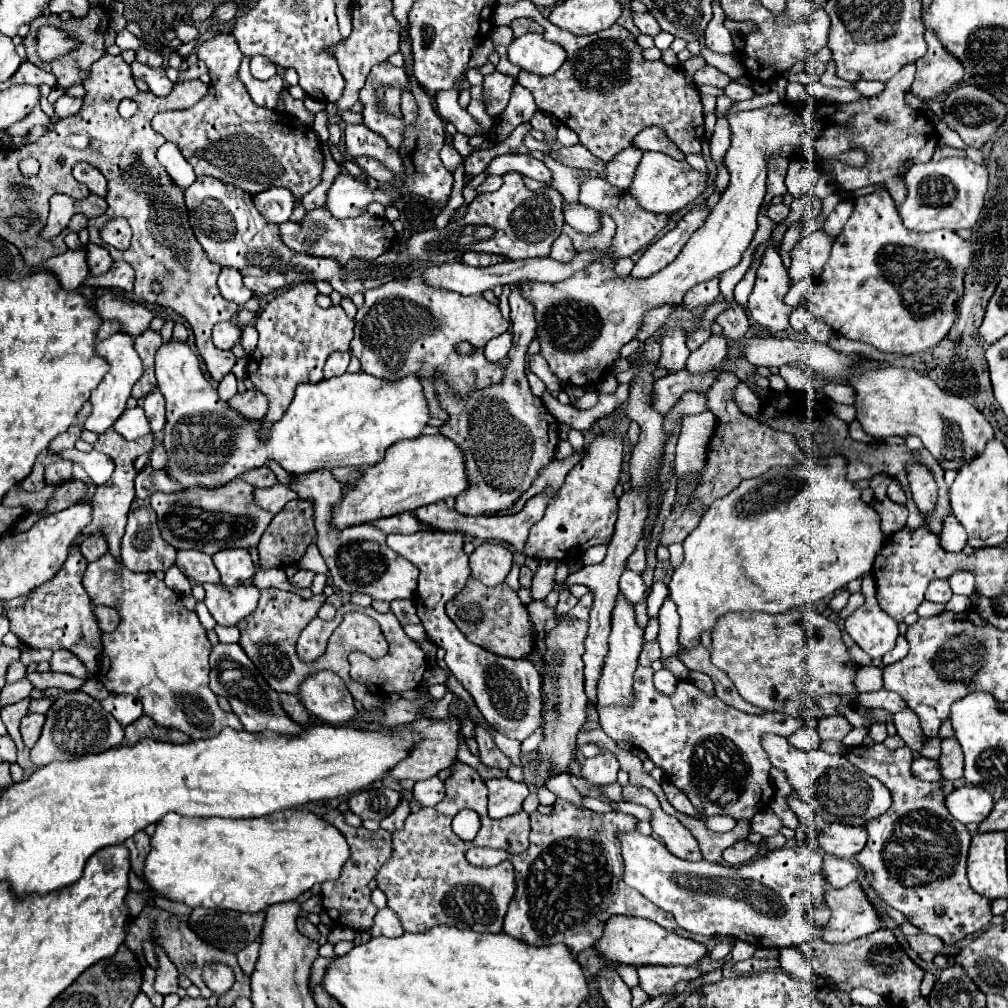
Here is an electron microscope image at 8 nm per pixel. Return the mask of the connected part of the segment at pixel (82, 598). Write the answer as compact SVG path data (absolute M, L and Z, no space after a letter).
M72 548L64 566L58 570L56 578L44 582L34 594L28 606L20 610L10 610L10 630L28 646L28 648L50 648L50 650L70 650L84 664L90 674L96 674L100 668L102 646L100 646L100 628L96 616L92 614L92 602L82 586L82 576L86 562L78 548Z

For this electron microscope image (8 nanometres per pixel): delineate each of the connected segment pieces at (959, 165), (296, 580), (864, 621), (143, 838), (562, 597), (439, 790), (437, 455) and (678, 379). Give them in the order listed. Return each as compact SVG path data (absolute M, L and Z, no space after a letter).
M942 158L930 160L928 164L914 164L906 176L906 198L900 204L898 212L908 230L914 232L934 232L940 228L960 230L972 228L984 206L984 194L988 188L986 166L974 164L970 158Z
M298 570L298 572L290 578L290 584L296 586L296 588L310 588L312 578L314 578L314 572L310 572L310 570Z
M871 573L862 579L861 592L865 603L846 618L844 630L868 656L876 660L894 648L898 622L878 606L876 582Z
M140 830L136 832L132 838L128 838L128 842L124 842L124 846L130 850L130 864L132 864L132 870L142 876L142 868L144 868L144 860L148 856L148 850L150 850L150 836Z
M554 582L553 590L559 591L559 599L558 606L556 606L556 614L566 614L568 610L572 610L572 608L576 606L578 598L574 598L574 596L570 594L569 589L561 588L557 583Z
M436 776L428 778L428 780L422 780L422 782L416 782L414 800L420 806L424 806L424 808L436 806L442 798L444 798L444 782L438 780Z
M444 434L418 436L414 440L396 442L396 446L388 448L388 454L380 464L364 468L360 482L356 482L352 490L346 490L342 502L334 508L332 524L336 528L344 528L400 512L412 512L426 504L456 498L468 488L470 482L464 450Z
M682 370L680 374L670 374L654 382L652 386L652 408L656 412L666 414L672 408L672 402L684 394L684 390L694 386L700 386L700 390L708 390L712 382L716 380L716 372L708 374L708 378L688 378L688 372Z

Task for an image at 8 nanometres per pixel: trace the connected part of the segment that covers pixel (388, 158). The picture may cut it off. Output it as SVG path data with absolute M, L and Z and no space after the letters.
M348 124L344 130L344 136L346 136L346 152L352 158L370 156L382 162L394 174L404 174L402 158L388 144L384 144L384 138L378 138L378 134L372 134L364 124Z

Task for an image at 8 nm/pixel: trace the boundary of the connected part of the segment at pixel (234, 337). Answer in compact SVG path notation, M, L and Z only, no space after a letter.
M220 322L212 330L212 340L220 350L230 350L240 338L240 328L234 322Z

